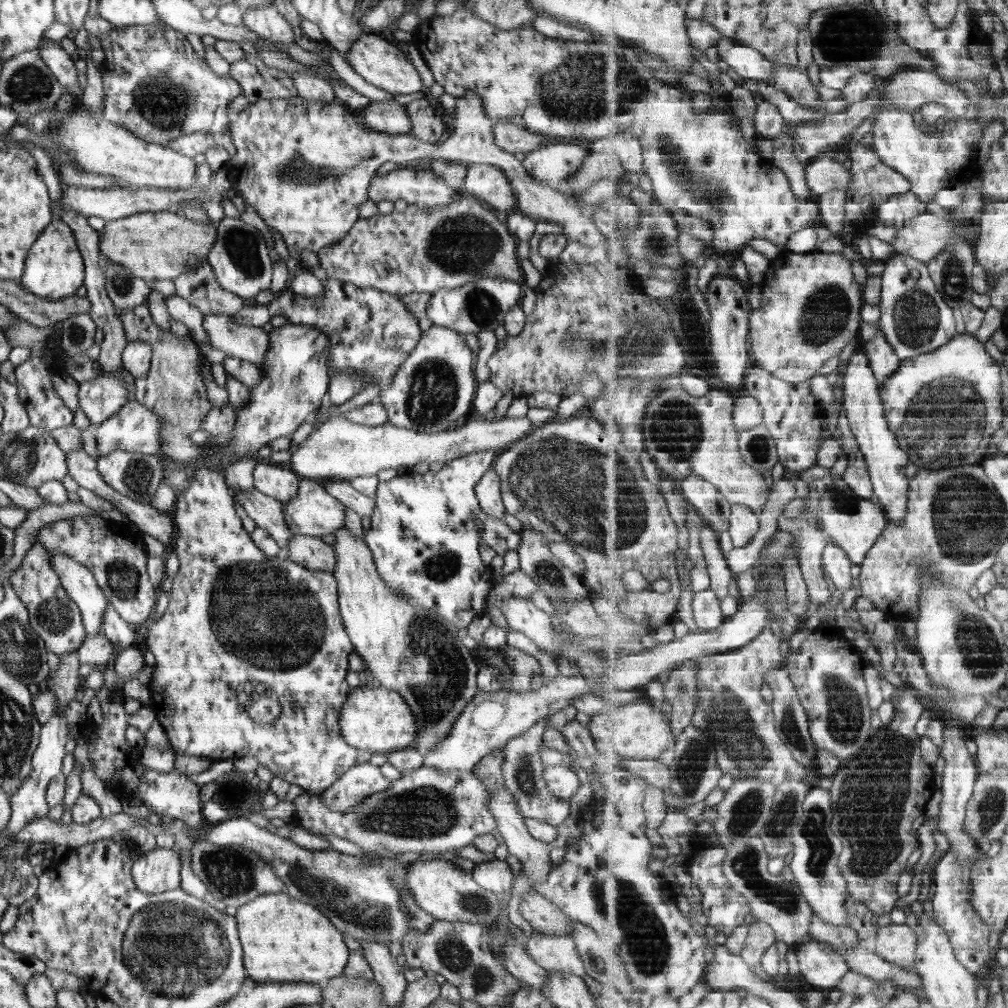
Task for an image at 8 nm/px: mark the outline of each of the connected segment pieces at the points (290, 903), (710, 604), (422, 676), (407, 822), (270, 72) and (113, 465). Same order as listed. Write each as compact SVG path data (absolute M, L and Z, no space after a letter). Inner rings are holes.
M286 892L264 894L239 906L235 915L243 948L247 976L260 983L312 983L323 985L328 979L343 974L350 950L332 921L315 906L296 900Z
M710 588L700 591L695 596L696 621L701 629L722 629L728 618L722 610L722 597L716 590Z
M346 527L339 528L334 534L337 539L332 546L335 548L337 561L332 573L337 580L338 604L346 633L352 641L354 652L364 661L369 677L376 678L381 687L400 693L410 707L417 726L418 740L414 748L424 756L447 738L464 707L478 693L477 658L474 651L464 647L456 627L448 624L445 619L438 618L435 612L408 603L380 578L371 550L364 540L354 539L354 535Z
M420 765L415 771L404 771L402 777L391 781L387 789L367 796L353 811L341 813L332 810L320 794L307 791L299 794L293 801L295 806L295 822L308 832L317 834L334 834L338 838L347 838L358 844L362 850L372 851L386 848L394 854L428 854L432 856L440 852L456 851L471 844L479 834L492 834L497 824L488 806L489 798L483 782L472 771L450 770L440 772L436 768Z
M256 54L244 55L238 62L230 64L229 74L238 82L250 104L259 100L297 96L291 74L264 64Z
M113 450L97 458L100 476L121 495L151 504L166 470L159 455Z

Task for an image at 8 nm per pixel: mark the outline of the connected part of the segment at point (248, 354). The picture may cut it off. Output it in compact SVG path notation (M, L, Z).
M226 313L204 315L203 327L214 348L227 355L253 362L261 370L269 347L269 333L262 327L241 325L234 320L233 315Z

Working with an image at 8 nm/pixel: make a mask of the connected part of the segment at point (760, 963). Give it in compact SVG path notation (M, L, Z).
M765 920L750 923L751 931L741 955L754 969L764 969L765 954L778 942L776 929Z

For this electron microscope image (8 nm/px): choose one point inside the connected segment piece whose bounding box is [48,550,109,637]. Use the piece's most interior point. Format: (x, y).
(79, 583)

